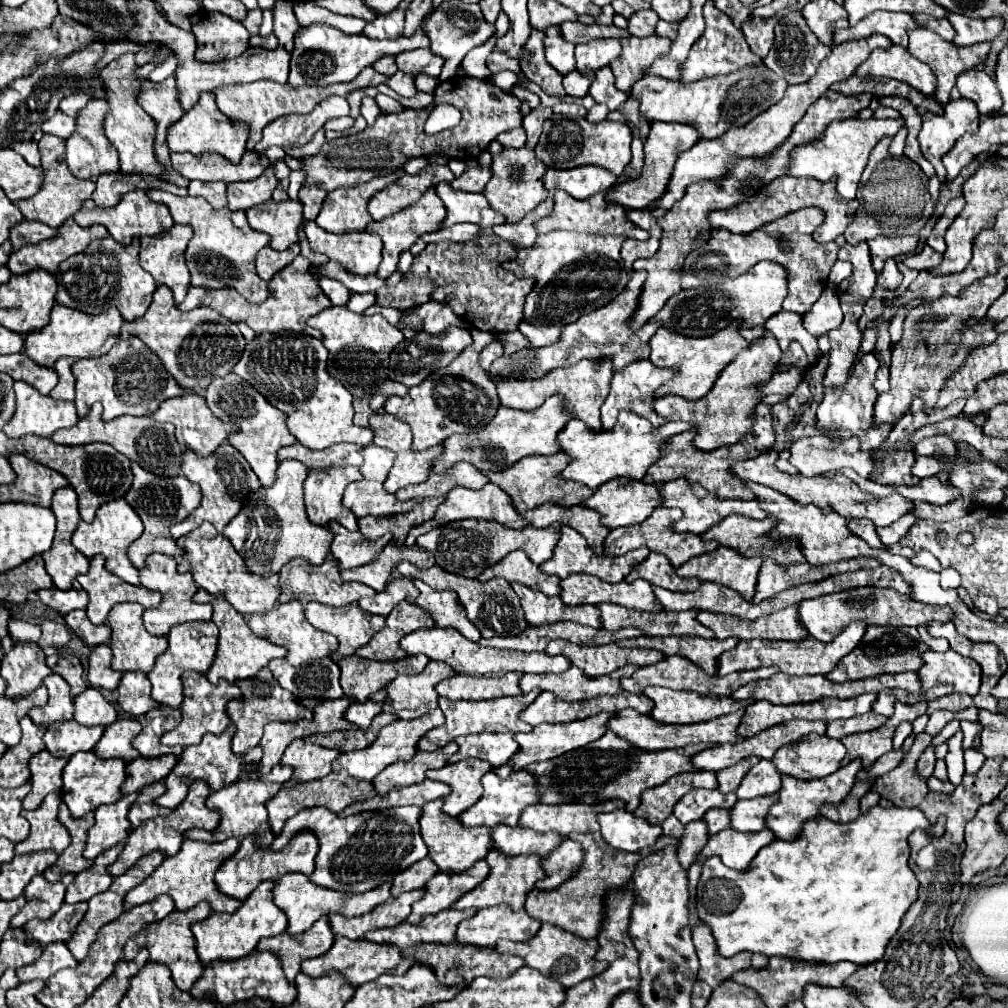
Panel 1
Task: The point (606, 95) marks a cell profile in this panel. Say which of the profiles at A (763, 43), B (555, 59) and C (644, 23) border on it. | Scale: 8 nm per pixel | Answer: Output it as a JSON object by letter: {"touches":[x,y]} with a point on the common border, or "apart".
{"A":"apart","B":"apart","C":"apart"}

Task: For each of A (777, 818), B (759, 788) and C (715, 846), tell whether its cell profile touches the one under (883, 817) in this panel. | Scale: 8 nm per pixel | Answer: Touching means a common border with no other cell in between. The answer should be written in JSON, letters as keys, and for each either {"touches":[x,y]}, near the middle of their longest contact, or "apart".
{"A":{"touches":[801,830]},"B":"apart","C":{"touches":[751,860]}}

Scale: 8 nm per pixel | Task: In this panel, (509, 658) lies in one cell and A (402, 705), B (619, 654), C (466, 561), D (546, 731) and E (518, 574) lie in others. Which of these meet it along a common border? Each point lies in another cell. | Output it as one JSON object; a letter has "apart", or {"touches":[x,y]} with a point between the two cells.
{"A":{"touches":[445,663]},"B":{"touches":[558,655]},"C":"apart","D":"apart","E":"apart"}

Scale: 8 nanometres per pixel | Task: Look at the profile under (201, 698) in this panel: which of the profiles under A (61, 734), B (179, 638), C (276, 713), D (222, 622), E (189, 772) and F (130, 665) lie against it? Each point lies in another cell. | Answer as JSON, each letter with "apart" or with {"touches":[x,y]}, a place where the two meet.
{"A":"apart","B":{"touches":[182,683]},"C":{"touches":[232,699]},"D":{"touches":[218,680]},"E":{"touches":[205,734]},"F":"apart"}

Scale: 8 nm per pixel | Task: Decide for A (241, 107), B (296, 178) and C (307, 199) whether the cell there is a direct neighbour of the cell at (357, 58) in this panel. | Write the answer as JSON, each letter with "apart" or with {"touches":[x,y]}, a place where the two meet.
{"A":{"touches":[300,85]},"B":"apart","C":"apart"}

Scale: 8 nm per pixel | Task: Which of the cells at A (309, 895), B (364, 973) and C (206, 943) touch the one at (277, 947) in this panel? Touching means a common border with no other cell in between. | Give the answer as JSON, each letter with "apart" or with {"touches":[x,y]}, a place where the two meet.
{"A":{"touches":[306,929]},"B":{"touches":[316,957]},"C":{"touches":[267,937]}}

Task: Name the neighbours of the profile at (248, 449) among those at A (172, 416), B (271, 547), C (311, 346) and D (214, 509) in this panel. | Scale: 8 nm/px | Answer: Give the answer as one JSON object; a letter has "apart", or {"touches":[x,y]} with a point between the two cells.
{"A":{"touches":[218,417]},"B":{"touches":[275,478]},"C":{"touches":[268,401]},"D":{"touches":[247,462]}}

